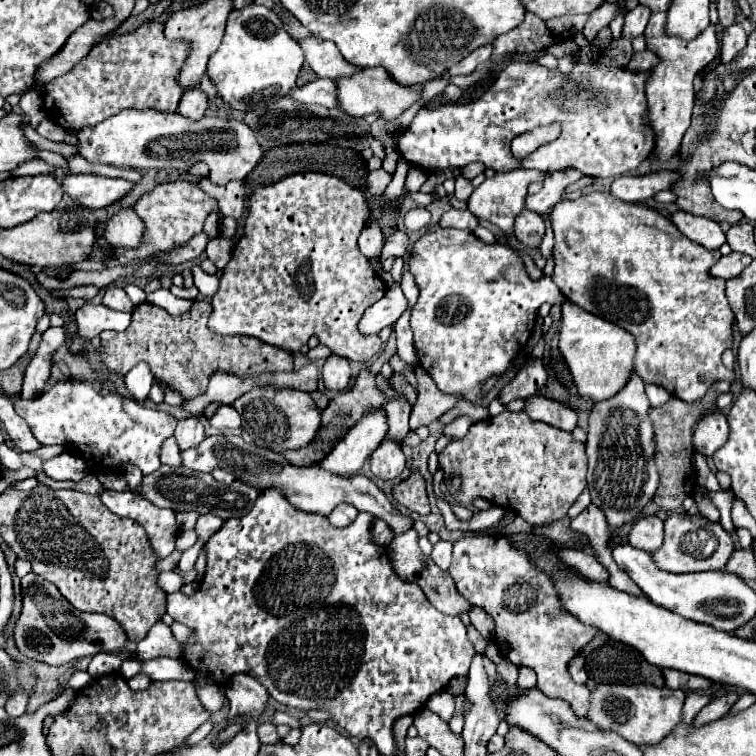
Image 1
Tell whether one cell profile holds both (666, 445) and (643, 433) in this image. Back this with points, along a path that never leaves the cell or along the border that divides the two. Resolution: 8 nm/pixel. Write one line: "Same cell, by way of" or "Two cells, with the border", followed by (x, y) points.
Two cells, with the border (652, 407), (648, 415), (653, 423), (654, 441), (656, 444), (654, 459), (659, 475), (658, 488), (652, 500)

